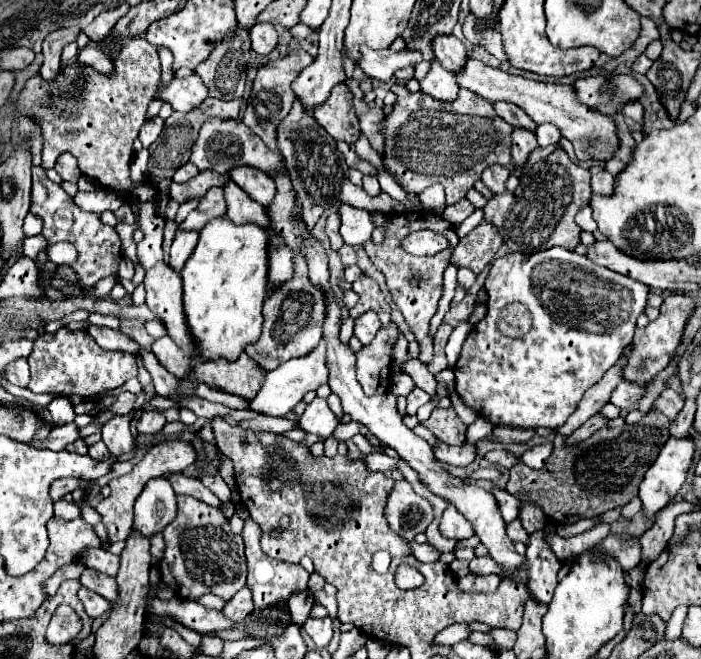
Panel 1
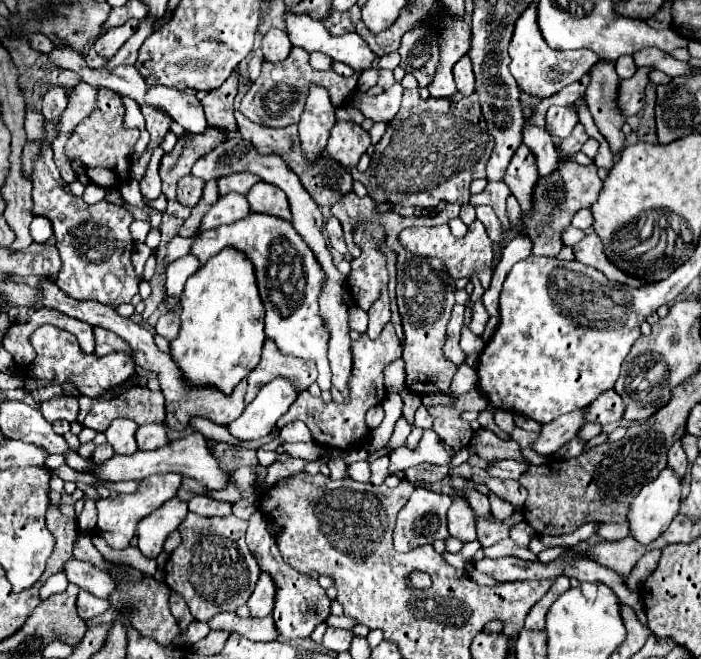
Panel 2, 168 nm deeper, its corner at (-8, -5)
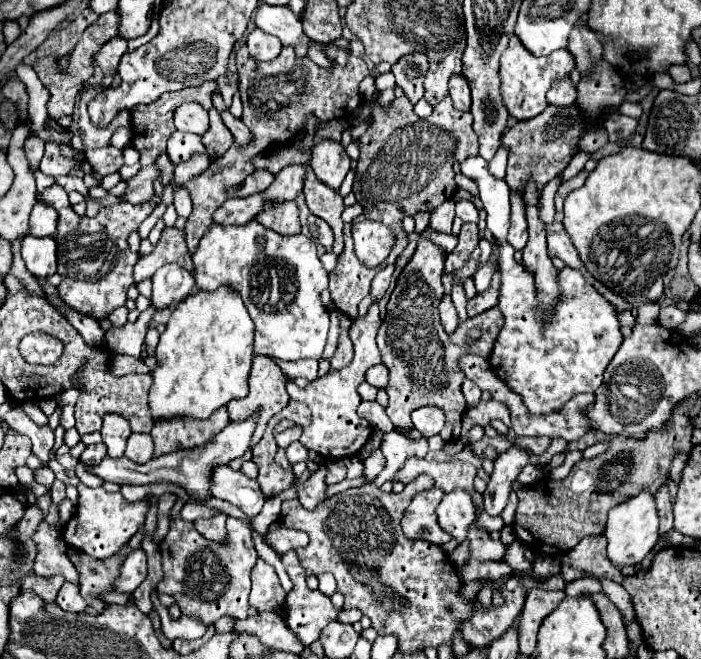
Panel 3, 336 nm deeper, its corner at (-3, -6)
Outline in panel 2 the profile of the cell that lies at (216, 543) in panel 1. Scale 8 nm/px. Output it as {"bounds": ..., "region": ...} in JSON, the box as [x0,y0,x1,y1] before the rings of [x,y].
{"bounds":[166,513,260,623],"region":[[[188,513],[188,517],[180,523],[178,531],[182,535],[182,543],[166,561],[166,585],[184,597],[196,621],[208,623],[214,613],[236,611],[254,591],[260,567],[246,547],[246,527],[248,521],[234,515],[206,519],[196,513]]]}

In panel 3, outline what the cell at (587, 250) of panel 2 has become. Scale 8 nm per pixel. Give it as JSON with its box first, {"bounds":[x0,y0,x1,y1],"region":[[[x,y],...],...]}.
{"bounds":[547,232,585,270],"region":[[[561,232],[561,234],[549,234],[547,236],[547,250],[549,250],[549,256],[551,258],[561,258],[567,266],[571,268],[577,268],[577,270],[585,270],[581,258],[579,258],[579,252],[577,248],[573,246],[571,242],[571,236],[567,232]]]}

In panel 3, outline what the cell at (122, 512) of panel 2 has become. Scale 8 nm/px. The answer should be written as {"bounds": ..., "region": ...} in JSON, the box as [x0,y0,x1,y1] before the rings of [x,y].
{"bounds":[63,484,151,560],"region":[[[85,484],[77,486],[79,490],[79,506],[75,516],[69,520],[63,538],[69,546],[85,552],[91,558],[99,558],[105,560],[113,554],[119,552],[119,548],[135,534],[143,528],[147,510],[151,506],[151,502],[139,500],[139,502],[129,502],[121,496],[121,492],[107,492],[103,488],[89,488]]]}

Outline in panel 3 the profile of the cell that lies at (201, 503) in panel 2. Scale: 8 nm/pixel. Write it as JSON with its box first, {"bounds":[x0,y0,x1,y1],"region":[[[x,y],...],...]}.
{"bounds":[195,514,225,542],"region":[[[215,514],[211,518],[199,518],[195,520],[195,528],[197,532],[201,532],[205,538],[211,538],[215,542],[223,542],[225,540],[225,514]]]}

